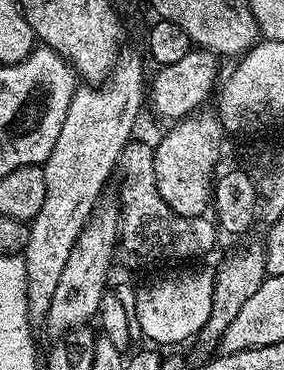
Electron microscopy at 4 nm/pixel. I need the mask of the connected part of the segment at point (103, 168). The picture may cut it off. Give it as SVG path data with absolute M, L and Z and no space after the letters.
M136 53L121 56L107 83L84 83L70 99L66 123L58 131L58 143L43 163L46 175L46 200L42 211L30 222L22 256L26 263L26 291L28 318L34 325L43 324L50 311L50 299L58 288L58 278L65 270L70 251L82 235L97 208L96 200L108 180L113 180L120 164L120 156L133 140L140 108L146 105L146 77L144 65Z

